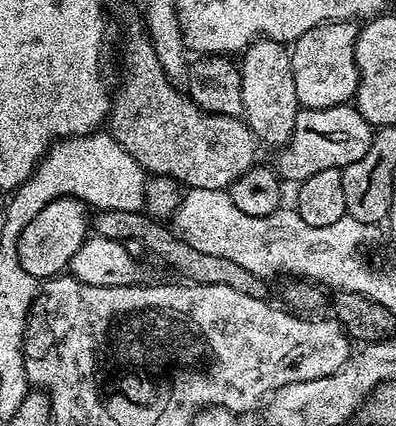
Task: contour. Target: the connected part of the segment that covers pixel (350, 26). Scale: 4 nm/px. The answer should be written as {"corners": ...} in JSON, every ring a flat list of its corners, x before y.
{"corners":[[355,21,327,22,302,32,296,42,291,43,290,53,293,64,294,87,299,105,306,110,321,110,331,106,351,103,360,83,356,67,354,48,358,26]]}

